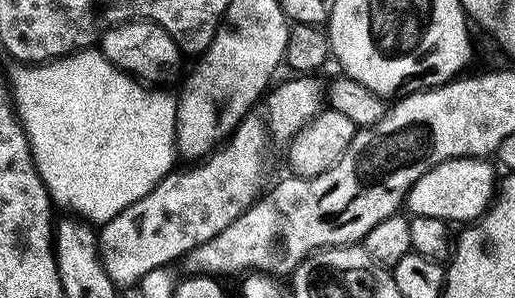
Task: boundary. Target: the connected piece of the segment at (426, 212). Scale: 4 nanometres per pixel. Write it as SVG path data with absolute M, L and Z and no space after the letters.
M452 159L427 173L407 196L407 211L413 217L431 217L456 225L468 225L485 216L499 190L499 175L485 159Z

